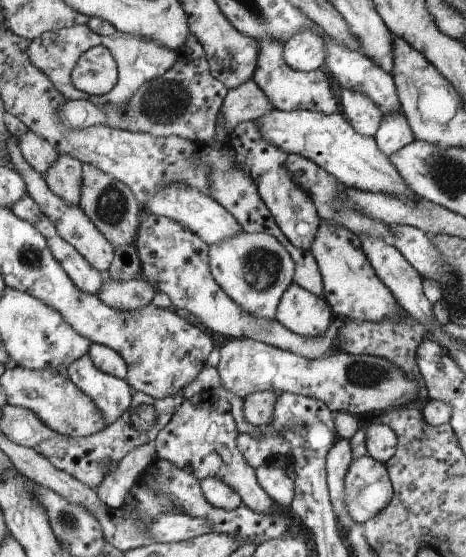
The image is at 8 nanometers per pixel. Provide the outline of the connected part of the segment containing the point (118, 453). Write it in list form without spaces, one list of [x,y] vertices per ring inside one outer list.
[[[134,391],[132,405],[115,424],[87,437],[71,437],[57,433],[55,438],[43,440],[35,446],[35,452],[47,458],[58,470],[73,476],[81,484],[97,489],[105,478],[105,466],[119,463],[131,450],[156,440],[157,434],[171,421],[177,408],[184,402],[183,392],[167,398],[155,399],[140,391]]]

